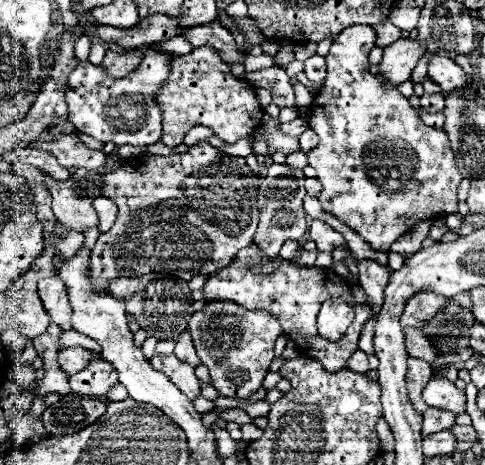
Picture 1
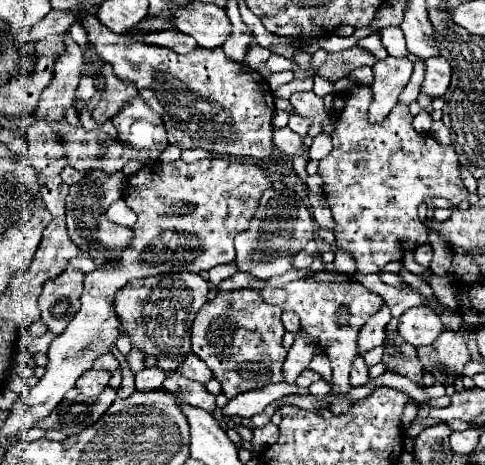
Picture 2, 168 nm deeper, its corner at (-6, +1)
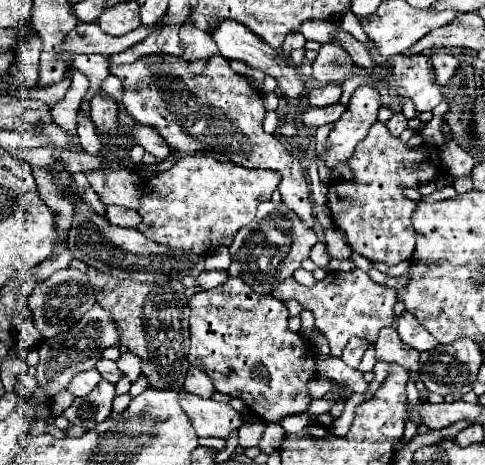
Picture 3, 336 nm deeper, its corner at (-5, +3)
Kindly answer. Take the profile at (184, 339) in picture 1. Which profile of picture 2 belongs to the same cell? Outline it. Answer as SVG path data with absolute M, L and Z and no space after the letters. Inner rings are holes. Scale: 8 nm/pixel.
M192 351L186 355L180 369L182 369L182 375L186 375L188 379L194 379L198 383L206 383L212 377L212 371L206 367L206 363L202 359L198 359Z

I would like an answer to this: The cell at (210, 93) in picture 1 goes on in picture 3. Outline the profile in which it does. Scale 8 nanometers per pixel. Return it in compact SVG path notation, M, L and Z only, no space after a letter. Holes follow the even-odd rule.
M221 55L209 57L205 73L193 77L189 73L189 61L181 57L145 57L137 65L121 65L111 69L115 77L129 85L123 91L125 111L141 125L153 127L167 145L177 153L213 151L229 155L233 163L247 169L273 169L283 175L279 193L281 201L303 221L305 227L313 227L313 205L307 183L307 159L299 163L275 135L263 131L261 121L265 115L263 99L257 89L243 77L231 71L227 59Z

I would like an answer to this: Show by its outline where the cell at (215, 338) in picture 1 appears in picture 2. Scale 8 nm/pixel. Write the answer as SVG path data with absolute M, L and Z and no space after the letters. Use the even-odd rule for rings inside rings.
M258 289L218 293L196 313L192 325L192 351L212 369L212 375L220 381L222 393L228 399L242 391L282 381L282 363L286 359L282 337L286 329L280 317L282 309L266 305Z

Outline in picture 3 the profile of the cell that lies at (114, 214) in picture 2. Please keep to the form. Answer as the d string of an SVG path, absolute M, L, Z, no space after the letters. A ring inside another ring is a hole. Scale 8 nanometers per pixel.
M119 205L107 207L107 221L115 227L137 227L141 223L141 217L133 209L125 209Z

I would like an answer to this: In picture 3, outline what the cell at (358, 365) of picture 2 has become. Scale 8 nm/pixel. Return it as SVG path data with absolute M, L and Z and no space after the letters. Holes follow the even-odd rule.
M327 355L327 357L317 357L317 373L321 377L329 377L337 383L343 383L349 387L353 393L367 393L367 383L363 379L363 373L345 365L341 359Z

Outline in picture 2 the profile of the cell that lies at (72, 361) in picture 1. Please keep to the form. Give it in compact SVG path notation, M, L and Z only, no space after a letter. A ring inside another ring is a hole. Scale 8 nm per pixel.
M106 353L106 355L102 355L102 357L98 357L98 359L94 361L94 367L92 367L92 369L108 369L108 371L116 371L118 367L120 367L120 363L116 361L116 357L110 355L110 353Z

